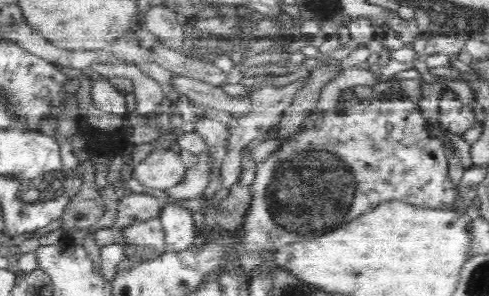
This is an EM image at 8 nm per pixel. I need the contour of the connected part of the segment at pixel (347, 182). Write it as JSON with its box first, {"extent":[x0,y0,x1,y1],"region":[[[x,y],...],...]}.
{"extent":[241,91,456,252],"region":[[[402,91],[399,93],[401,93],[401,95],[396,96],[394,94],[391,99],[385,102],[380,100],[380,95],[375,94],[372,100],[364,101],[364,104],[360,104],[360,106],[356,106],[353,109],[349,108],[349,111],[345,113],[328,113],[321,121],[312,125],[309,131],[298,133],[289,143],[286,143],[276,152],[276,154],[272,154],[268,159],[257,165],[255,168],[254,182],[251,186],[253,201],[243,226],[243,228],[245,228],[243,238],[245,239],[241,242],[241,246],[244,247],[247,252],[287,249],[291,244],[294,244],[295,241],[306,240],[308,237],[316,237],[330,232],[332,228],[336,229],[338,226],[342,226],[342,224],[346,224],[346,222],[362,216],[364,212],[368,212],[370,209],[378,206],[378,204],[385,203],[386,201],[402,201],[422,208],[453,208],[456,192],[453,188],[452,181],[450,181],[447,175],[448,161],[444,152],[440,150],[440,139],[428,135],[426,123],[424,122],[420,109],[414,107],[413,103],[404,97]]]}

